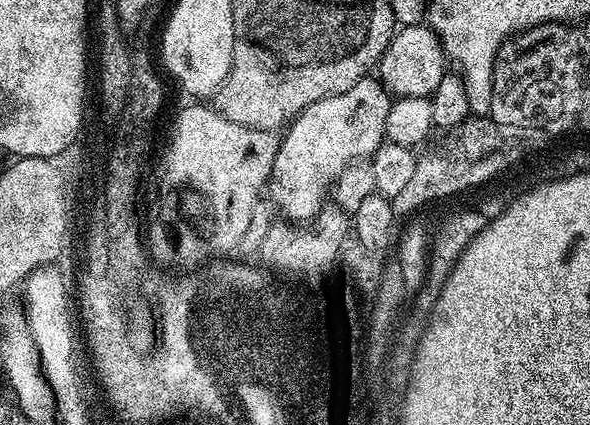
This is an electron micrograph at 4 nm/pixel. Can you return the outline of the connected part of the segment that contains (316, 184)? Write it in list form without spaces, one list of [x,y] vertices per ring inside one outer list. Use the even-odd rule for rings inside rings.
[[[366,78],[355,82],[351,90],[343,90],[343,94],[335,94],[331,98],[323,98],[319,102],[311,102],[299,115],[293,117],[287,131],[280,137],[275,162],[271,166],[271,174],[267,181],[267,196],[277,203],[280,214],[289,222],[309,222],[327,203],[331,189],[336,185],[340,175],[349,164],[364,161],[377,153],[385,140],[385,127],[391,96],[384,84],[377,78]]]

